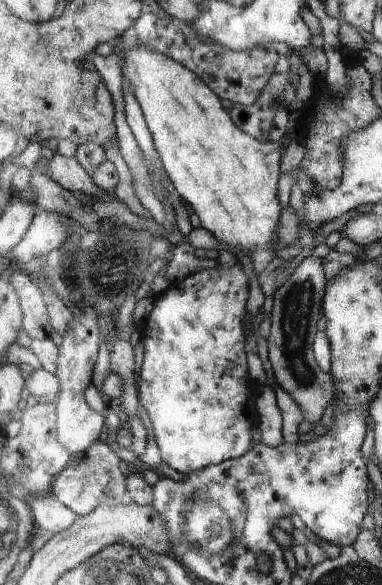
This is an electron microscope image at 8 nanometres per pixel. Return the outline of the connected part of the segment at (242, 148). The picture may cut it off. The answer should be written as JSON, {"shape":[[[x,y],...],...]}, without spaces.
{"shape":[[[138,41],[135,49],[124,51],[124,57],[122,75],[138,100],[160,163],[182,200],[192,205],[206,234],[212,233],[218,242],[238,249],[276,245],[281,215],[277,183],[285,148],[278,142],[261,142],[246,135],[222,109],[218,95],[200,77],[182,63],[158,53],[158,49],[154,51],[152,45],[148,47]]]}

